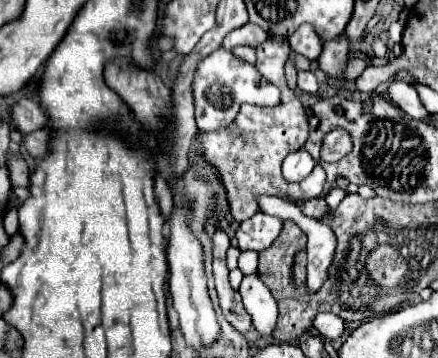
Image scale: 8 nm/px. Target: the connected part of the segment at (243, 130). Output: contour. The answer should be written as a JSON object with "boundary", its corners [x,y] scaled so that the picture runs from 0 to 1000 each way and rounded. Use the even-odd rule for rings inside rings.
{"boundary":[[[642,251],[642,285],[623,302],[596,302],[596,296],[573,296],[573,291],[555,291],[550,313],[537,335],[537,346],[527,346],[527,358],[514,358],[509,369],[468,369],[468,374],[450,374],[450,397],[463,402],[468,419],[468,441],[482,464],[491,464],[509,497],[514,531],[518,531],[518,559],[527,575],[527,598],[541,620],[568,615],[582,592],[596,592],[587,547],[632,547],[646,559],[664,559],[664,564],[696,564],[710,553],[728,553],[737,542],[737,514],[719,514],[710,520],[710,531],[655,531],[655,503],[642,486],[642,453],[646,441],[669,425],[674,413],[687,413],[701,391],[705,374],[705,335],[701,335],[701,307],[692,302],[692,291],[683,285],[683,274],[674,268],[674,257]]]}

